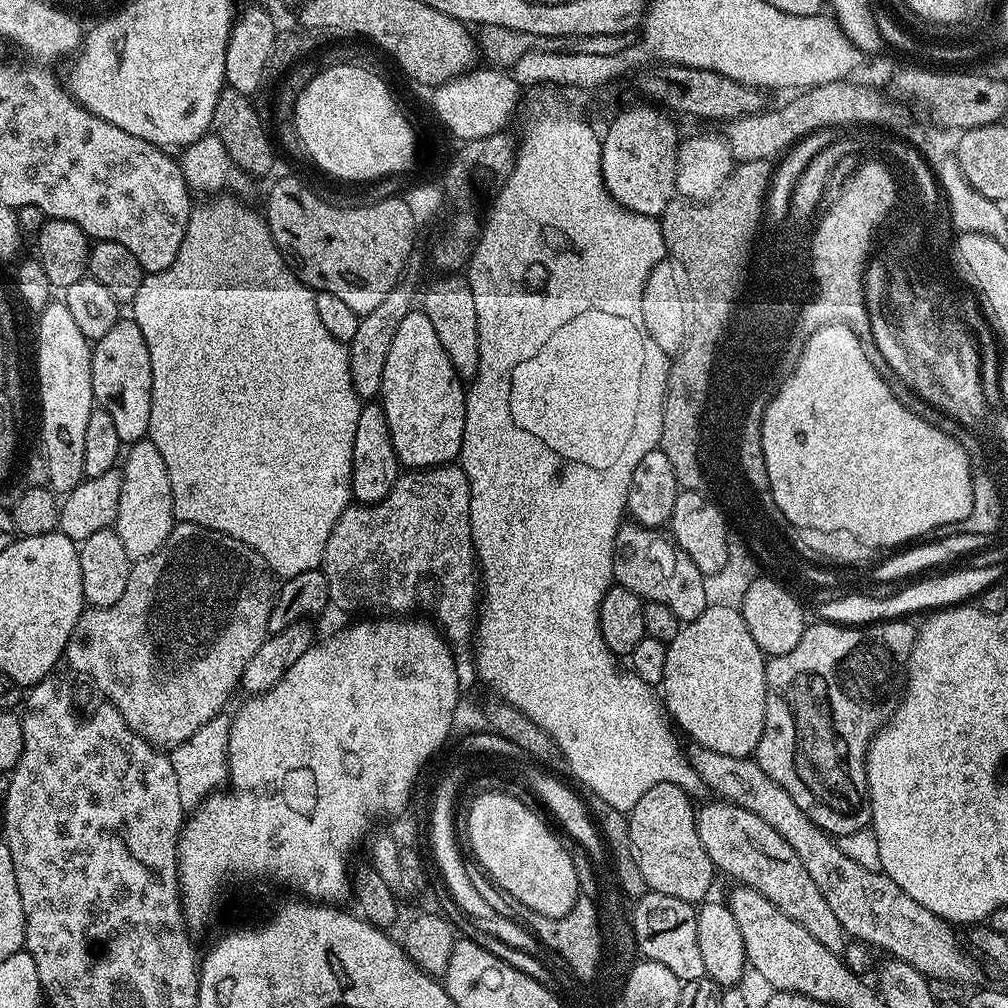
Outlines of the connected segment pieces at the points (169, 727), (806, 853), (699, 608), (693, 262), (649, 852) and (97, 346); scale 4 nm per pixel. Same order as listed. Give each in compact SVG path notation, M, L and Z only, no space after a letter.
M183 522L173 523L172 532L166 538L166 542L162 542L162 546L158 550L154 550L154 554L150 554L150 558L142 558L141 560L135 561L130 570L130 582L126 582L126 591L123 592L122 598L118 598L118 602L114 602L114 606L109 608L94 608L91 606L85 607L84 613L78 618L78 622L74 626L72 631L72 639L68 641L68 647L66 649L66 660L69 660L76 668L81 668L88 676L93 676L96 679L96 684L98 687L104 691L103 699L109 704L113 704L118 710L118 714L122 714L122 718L126 722L126 726L130 726L130 730L134 730L136 733L143 738L148 744L152 745L153 748L157 750L171 750L179 746L180 743L186 742L192 734L197 733L202 726L206 725L206 722L210 722L214 717L221 715L225 711L224 703L228 700L228 695L232 691L238 688L243 678L243 671L246 668L246 664L250 662L250 658L254 657L257 653L258 648L262 646L263 642L270 635L268 630L268 623L270 622L270 610L274 606L276 601L276 594L278 591L278 580L274 573L268 568L268 563L263 560L263 558L256 553L250 546L246 546L242 542L238 542L234 538L230 538L226 534L221 532L215 532L209 528L203 528L197 524L185 524Z
M699 746L691 749L690 759L694 770L698 770L698 774L704 779L705 785L709 789L713 788L722 795L719 797L722 797L727 803L736 804L740 808L758 814L758 818L762 818L762 822L774 826L774 830L778 830L778 834L782 834L782 838L786 838L786 842L790 842L790 846L794 846L794 854L798 854L798 858L802 858L802 866L806 866L810 878L814 878L814 886L818 886L818 890L822 890L822 898L826 898L830 910L834 910L838 922L842 922L845 933L853 941L869 945L876 950L881 948L882 951L888 952L884 954L891 959L901 960L914 966L914 970L918 970L929 980L946 978L961 986L981 983L981 981L979 982L980 972L982 976L981 965L977 963L973 953L967 947L964 949L960 945L960 940L956 937L957 929L953 925L938 918L938 914L926 910L926 906L914 902L914 898L910 898L910 894L906 894L906 890L902 890L902 886L898 886L898 882L891 880L885 872L866 870L866 866L858 866L858 862L854 862L854 858L846 858L846 854L842 854L839 843L827 832L822 831L817 824L810 822L810 818L806 818L806 814L802 814L802 810L798 810L794 798L790 798L790 794L786 794L786 790L782 790L782 786L778 786L778 782L774 782L774 778L770 778L770 774L766 774L766 770L762 770L762 766L758 766L755 759L747 756L742 758L723 756L714 750L706 750Z
M635 522L621 523L616 531L616 541L612 551L612 574L619 587L638 594L649 604L670 606L681 622L698 618L710 603L704 573L690 562L690 558L677 546L676 541L663 531L644 528Z
M773 161L737 163L715 197L705 203L685 202L673 198L658 217L662 226L668 256L678 261L683 279L688 280L688 292L696 292L691 301L696 308L696 332L685 339L683 347L675 353L676 360L667 365L662 410L662 434L659 448L670 458L674 474L681 489L686 484L700 484L696 476L696 456L693 455L697 409L707 380L713 341L720 335L731 307L732 296L738 286L739 271L752 228L765 219L765 196L772 180Z
M658 782L658 786L650 786L650 790L638 798L638 806L634 806L628 816L628 829L645 885L651 891L699 905L709 895L712 879L717 879L718 873L710 862L710 854L706 854L706 846L702 846L702 838L698 838L697 809L694 804L692 808L692 800L693 797L678 786Z
M121 318L109 333L94 341L90 382L92 399L110 414L121 445L131 446L145 439L150 426L150 350L146 350L146 338L142 338L135 320Z

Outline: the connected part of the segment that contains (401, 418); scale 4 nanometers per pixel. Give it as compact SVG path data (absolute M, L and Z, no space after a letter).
M422 310L408 312L394 333L394 342L390 342L390 354L386 354L386 370L382 370L379 394L396 456L405 469L438 468L442 464L453 463L459 457L466 418L465 395L465 385L454 370L446 350L442 350L442 342L438 342L434 322L430 322L430 318Z

